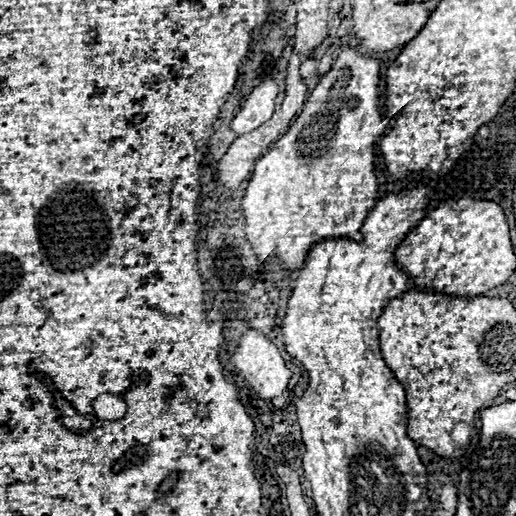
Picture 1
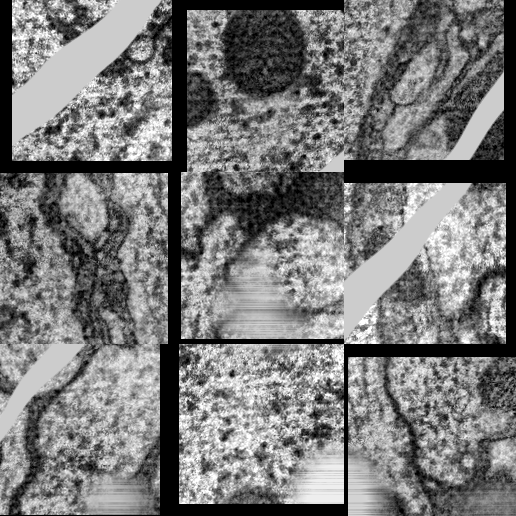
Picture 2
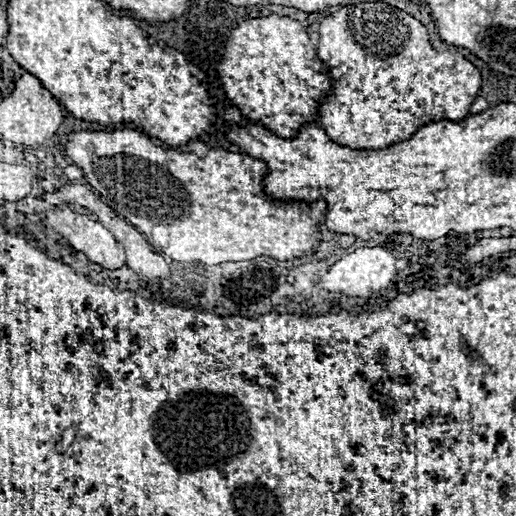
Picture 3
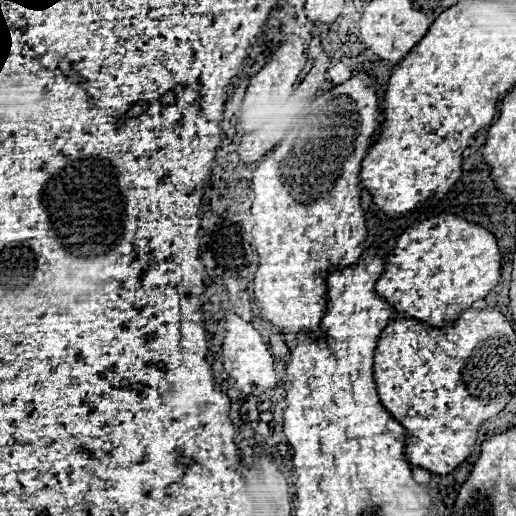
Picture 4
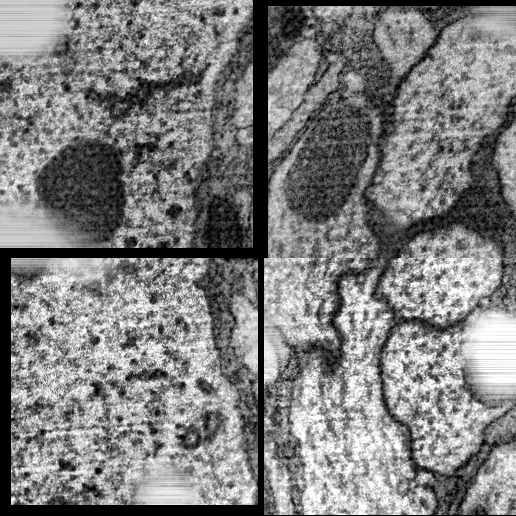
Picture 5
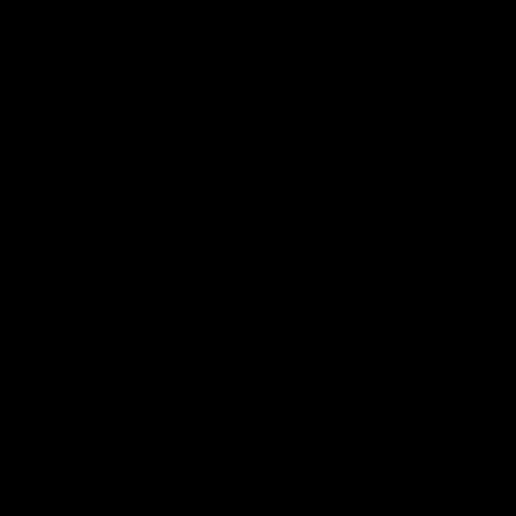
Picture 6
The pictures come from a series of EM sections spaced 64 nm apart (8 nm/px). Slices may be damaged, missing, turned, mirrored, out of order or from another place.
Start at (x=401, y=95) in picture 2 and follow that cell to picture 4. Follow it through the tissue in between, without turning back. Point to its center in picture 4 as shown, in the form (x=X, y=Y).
(x=274, y=85)

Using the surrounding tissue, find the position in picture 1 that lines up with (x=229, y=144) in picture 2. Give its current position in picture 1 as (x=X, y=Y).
(x=40, y=321)

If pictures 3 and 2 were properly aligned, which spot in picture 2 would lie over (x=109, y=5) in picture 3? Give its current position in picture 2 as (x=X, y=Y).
(x=155, y=446)

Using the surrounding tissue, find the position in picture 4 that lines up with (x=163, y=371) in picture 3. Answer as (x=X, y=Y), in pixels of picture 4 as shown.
(x=140, y=169)

